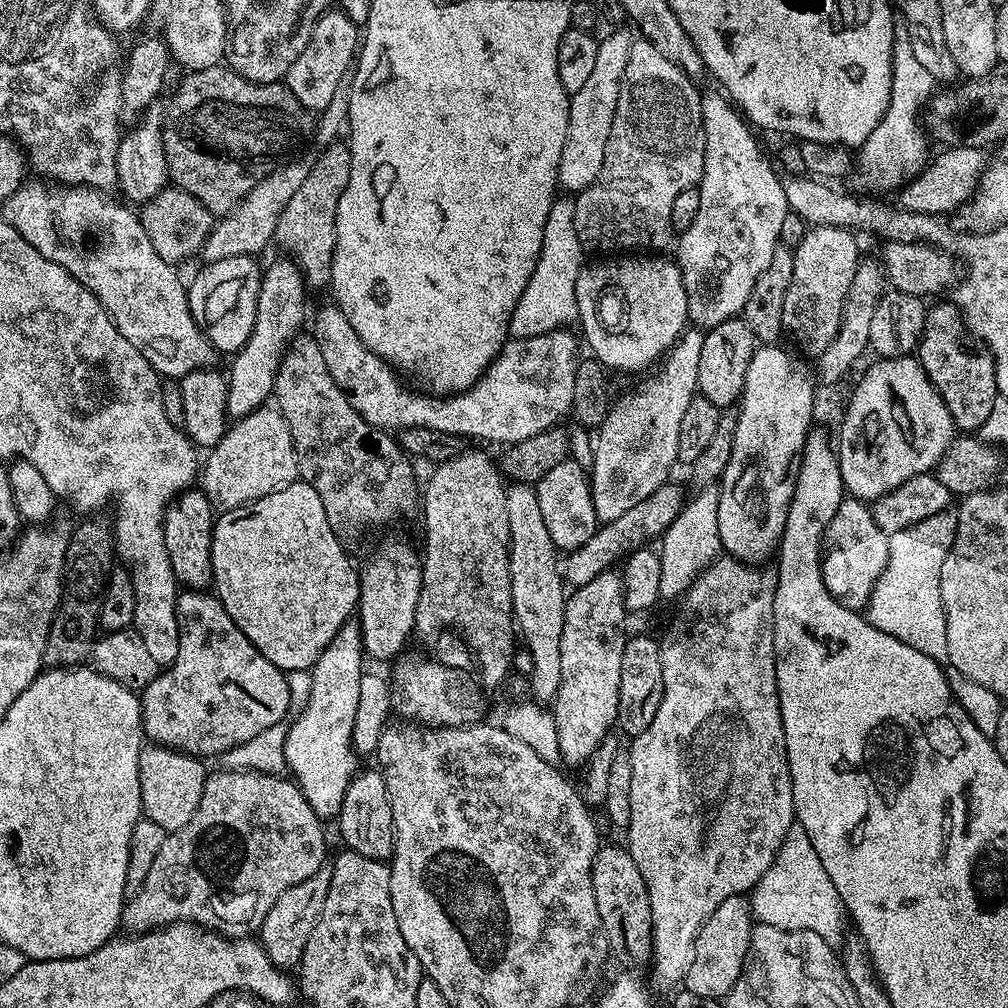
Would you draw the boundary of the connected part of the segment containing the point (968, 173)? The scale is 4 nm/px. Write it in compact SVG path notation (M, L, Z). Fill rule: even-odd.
M945 147L944 152L935 153L934 159L913 179L905 183L895 193L895 207L908 212L925 212L928 216L937 216L961 209L976 193L980 173L986 164L986 156L979 147Z

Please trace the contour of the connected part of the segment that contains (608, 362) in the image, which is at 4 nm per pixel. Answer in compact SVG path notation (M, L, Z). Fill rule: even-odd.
M620 254L617 255L615 258L596 258L596 260L591 264L591 262L585 263L583 267L580 269L580 273L578 274L578 286L576 287L576 305L578 306L578 328L581 328L584 331L584 340L588 343L588 348L593 357L596 360L600 361L603 364L605 369L612 370L612 368L617 368L620 372L636 372L639 368L644 368L647 364L652 364L661 359L667 353L668 349L672 347L673 344L676 343L677 340L680 338L681 332L685 331L686 325L689 323L688 318L688 307L686 306L686 290L684 289L684 283L682 282L682 274L680 273L680 266L676 263L675 259L669 258L668 260L664 257L664 254Z

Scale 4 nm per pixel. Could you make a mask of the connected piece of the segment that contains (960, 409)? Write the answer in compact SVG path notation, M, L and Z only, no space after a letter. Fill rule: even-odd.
M945 302L927 309L924 314L924 332L920 336L918 364L930 378L934 390L946 402L950 418L957 429L964 434L975 433L990 418L994 402L998 399L996 391L996 363L987 344L983 344L969 330L964 315L955 304Z

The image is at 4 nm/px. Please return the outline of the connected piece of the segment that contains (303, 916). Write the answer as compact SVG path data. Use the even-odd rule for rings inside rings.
M325 866L318 869L304 882L298 882L286 890L270 906L270 914L262 922L258 933L260 944L266 950L266 954L279 968L292 970L297 967L302 958L302 950L306 950L306 941L310 939L310 930L318 922L318 914L322 914L322 906L326 902L326 890L330 890L331 867Z

